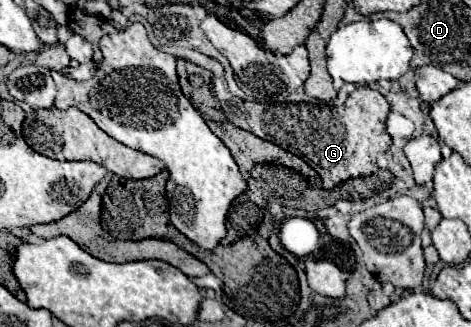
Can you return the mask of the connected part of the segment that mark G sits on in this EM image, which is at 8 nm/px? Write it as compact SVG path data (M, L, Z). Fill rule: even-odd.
M159 44L159 48L173 54L175 58L183 58L197 66L209 68L213 72L213 90L221 102L225 116L237 128L249 130L255 136L259 136L267 142L273 142L273 144L281 146L283 150L307 160L307 164L311 168L315 168L315 172L321 176L323 188L327 188L327 190L349 178L369 176L369 174L377 172L377 164L375 164L377 156L391 146L391 136L385 130L385 120L387 120L391 106L387 104L385 96L379 90L373 90L369 86L357 86L349 94L347 102L339 108L339 112L331 112L331 108L327 104L305 102L257 104L257 102L241 100L229 92L225 76L223 76L223 66L217 60L213 60L197 50L191 50L191 48L179 48L179 46L163 48L161 44Z

